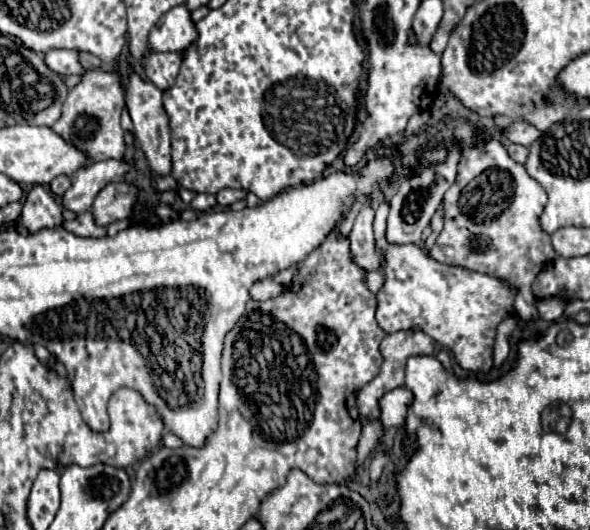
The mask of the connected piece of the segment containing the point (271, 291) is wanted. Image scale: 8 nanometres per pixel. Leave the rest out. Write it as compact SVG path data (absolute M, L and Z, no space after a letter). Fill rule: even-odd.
M273 279L259 281L259 283L255 283L253 289L251 289L251 297L257 299L257 301L265 301L265 299L277 297L279 293L283 293L283 287L281 287L279 283L275 283Z

